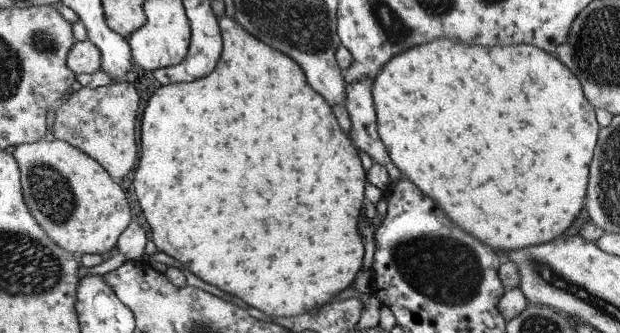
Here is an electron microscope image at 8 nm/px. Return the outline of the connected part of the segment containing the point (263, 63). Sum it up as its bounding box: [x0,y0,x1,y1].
[133,16,365,317]

